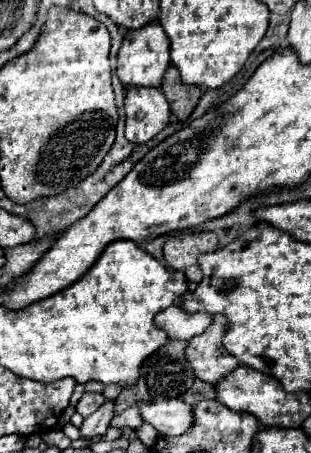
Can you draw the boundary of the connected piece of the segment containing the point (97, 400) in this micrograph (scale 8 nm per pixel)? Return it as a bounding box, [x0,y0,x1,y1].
[77,392,105,418]

